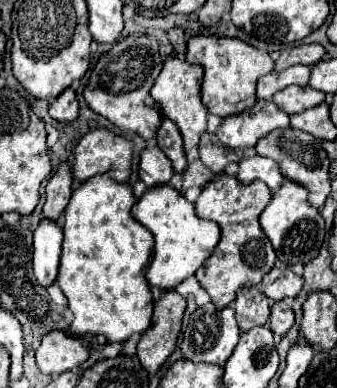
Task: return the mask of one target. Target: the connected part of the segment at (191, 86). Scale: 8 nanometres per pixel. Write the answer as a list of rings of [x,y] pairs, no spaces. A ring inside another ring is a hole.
[[[170,55],[170,57],[166,57],[164,67],[162,67],[160,75],[156,77],[154,87],[150,89],[150,95],[160,103],[164,115],[178,125],[186,151],[196,147],[200,141],[200,135],[206,131],[208,111],[200,99],[200,83],[202,83],[202,67],[200,65],[190,65],[188,61]]]

